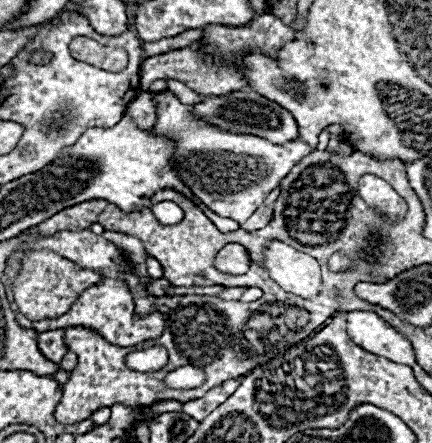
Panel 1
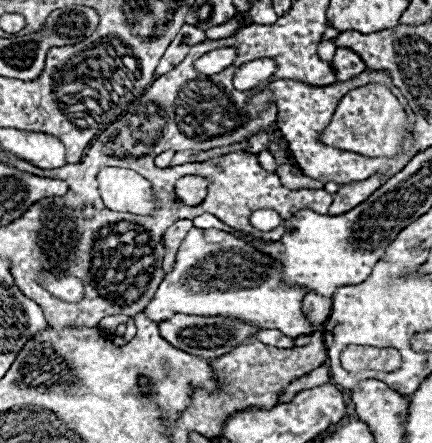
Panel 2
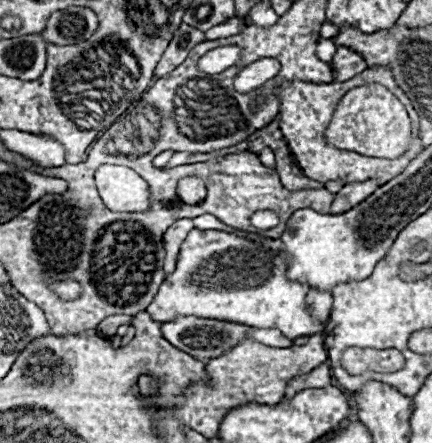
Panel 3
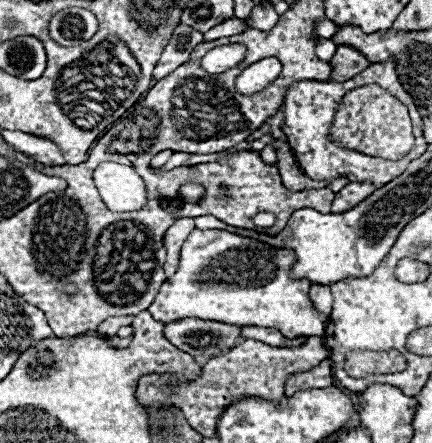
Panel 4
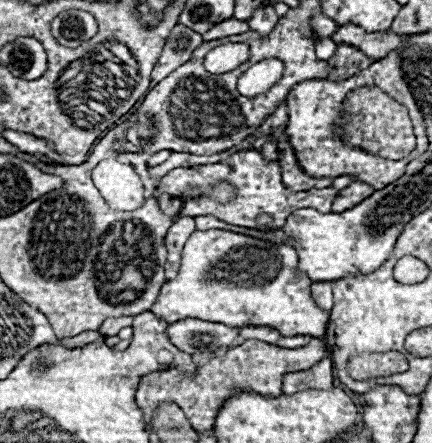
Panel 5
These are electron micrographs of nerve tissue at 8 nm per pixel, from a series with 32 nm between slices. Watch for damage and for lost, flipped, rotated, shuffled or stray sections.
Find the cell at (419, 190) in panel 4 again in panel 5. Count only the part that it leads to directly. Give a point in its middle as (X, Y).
(330, 246)

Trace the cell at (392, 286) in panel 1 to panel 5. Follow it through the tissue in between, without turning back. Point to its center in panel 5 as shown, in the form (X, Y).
(5, 184)

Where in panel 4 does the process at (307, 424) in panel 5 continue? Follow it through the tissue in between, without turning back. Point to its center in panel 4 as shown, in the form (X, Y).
(255, 436)

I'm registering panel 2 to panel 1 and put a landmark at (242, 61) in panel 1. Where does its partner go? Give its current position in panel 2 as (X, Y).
(228, 384)

